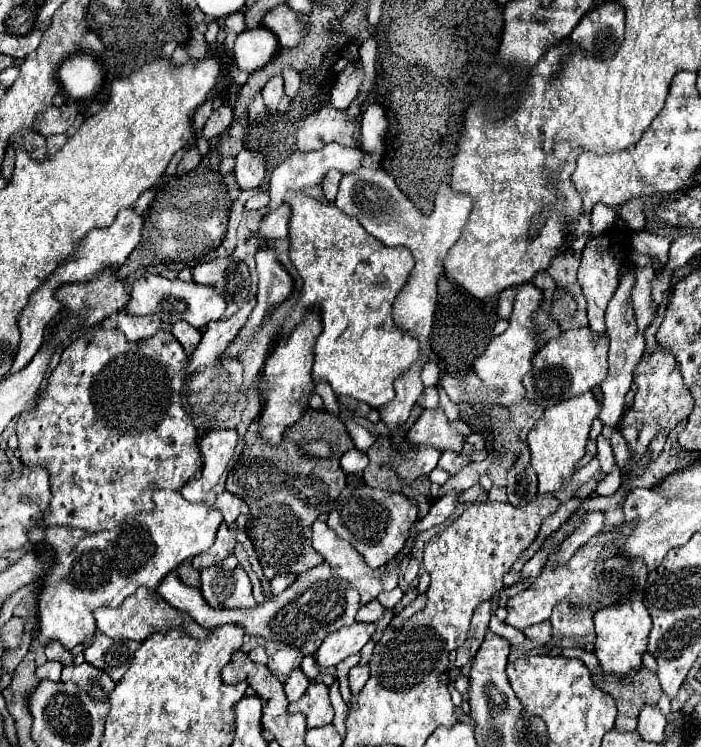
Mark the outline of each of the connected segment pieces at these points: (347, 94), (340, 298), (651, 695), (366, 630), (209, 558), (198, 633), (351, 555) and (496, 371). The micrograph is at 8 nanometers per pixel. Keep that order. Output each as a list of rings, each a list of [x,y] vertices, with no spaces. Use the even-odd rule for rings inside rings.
[[[350,63],[340,75],[336,85],[330,91],[330,103],[334,107],[338,107],[338,111],[346,111],[348,105],[352,103],[352,99],[358,93],[358,85],[362,81],[362,67],[360,63]]]
[[[302,191],[288,193],[284,201],[290,207],[290,261],[304,281],[304,291],[292,311],[284,317],[284,323],[278,331],[278,341],[284,341],[310,311],[318,309],[322,319],[322,333],[314,343],[312,379],[316,383],[326,381],[336,395],[354,397],[362,403],[368,403],[372,409],[390,403],[394,399],[392,383],[420,357],[418,343],[408,333],[396,329],[392,323],[394,297],[404,287],[415,265],[412,254],[405,247],[380,245],[362,229],[356,219],[336,209],[334,203],[312,199]]]
[[[598,667],[598,671],[592,673],[592,679],[600,689],[608,691],[614,697],[618,705],[614,728],[618,731],[635,731],[642,707],[656,705],[662,695],[656,673],[646,667],[638,669],[638,673],[626,679],[616,679],[616,675],[604,675],[602,667]]]
[[[352,623],[328,635],[316,651],[316,663],[320,667],[336,667],[346,657],[360,653],[374,633],[374,623]]]
[[[222,523],[218,527],[218,535],[216,535],[214,545],[208,551],[204,551],[204,553],[200,553],[200,555],[196,555],[192,559],[194,567],[196,569],[212,567],[218,561],[226,559],[228,555],[232,555],[234,553],[234,545],[236,545],[236,529],[238,529],[236,523]]]
[[[140,587],[134,595],[126,597],[124,603],[116,609],[96,609],[94,617],[96,617],[96,627],[104,635],[110,635],[112,639],[144,641],[152,633],[168,633],[168,629],[172,629],[172,627],[182,627],[196,639],[204,639],[208,635],[208,631],[204,627],[200,627],[196,621],[192,621],[186,613],[174,609],[158,593],[150,593],[146,587]]]
[[[316,521],[312,527],[312,547],[324,555],[326,563],[332,567],[332,571],[342,577],[346,583],[350,583],[360,593],[360,605],[366,605],[368,601],[376,599],[382,591],[392,591],[398,585],[398,563],[392,561],[390,565],[376,569],[376,573],[364,563],[362,555],[344,539],[340,539],[324,521]]]
[[[520,285],[516,287],[514,295],[514,311],[510,317],[508,329],[490,341],[486,351],[474,361],[474,373],[482,379],[480,387],[480,399],[484,403],[494,405],[512,405],[518,397],[524,399],[524,387],[522,377],[532,369],[532,357],[536,355],[536,339],[534,339],[534,327],[532,327],[532,315],[538,309],[542,301],[542,293],[532,285]],[[498,393],[496,399],[492,395]]]

